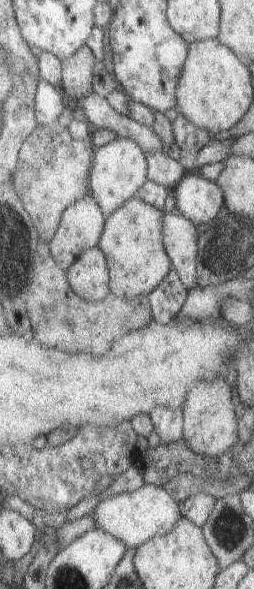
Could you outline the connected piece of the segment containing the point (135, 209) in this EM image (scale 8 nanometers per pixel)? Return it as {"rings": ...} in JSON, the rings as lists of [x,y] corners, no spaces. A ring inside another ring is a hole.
{"rings":[[[136,197],[109,217],[101,246],[109,255],[114,294],[125,298],[152,294],[175,270],[165,242],[166,216],[162,208]]]}

